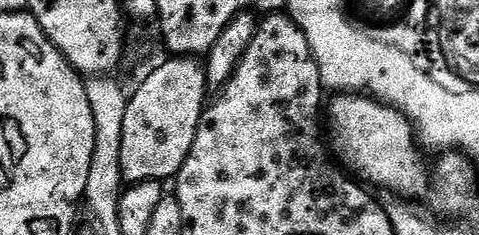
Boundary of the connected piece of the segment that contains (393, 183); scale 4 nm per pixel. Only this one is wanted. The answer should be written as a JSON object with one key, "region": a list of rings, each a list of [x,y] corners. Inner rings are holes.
{"region":[[[337,94],[332,99],[333,101],[330,104],[328,101],[327,104],[327,136],[328,139],[329,136],[333,139],[331,152],[339,161],[340,167],[352,173],[358,181],[366,185],[378,184],[379,187],[393,192],[389,194],[396,194],[401,198],[427,195],[429,168],[425,165],[426,153],[419,147],[419,141],[413,131],[413,123],[397,108],[391,107],[387,102],[374,100],[369,94]]]}

